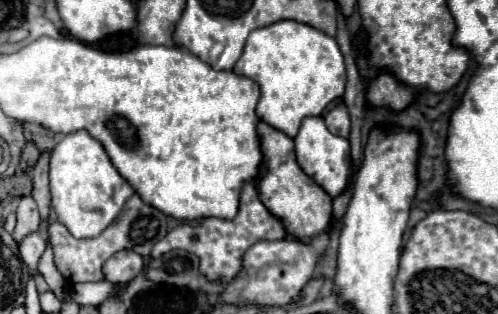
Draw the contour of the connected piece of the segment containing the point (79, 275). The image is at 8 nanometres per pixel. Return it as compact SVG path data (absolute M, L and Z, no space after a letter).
M134 194L122 208L120 216L96 238L88 238L88 240L78 240L74 238L60 222L54 222L50 224L48 228L48 242L52 246L52 252L54 252L54 264L56 268L60 270L60 274L64 276L66 284L74 284L74 282L98 282L104 278L102 274L102 264L118 250L124 250L124 248L134 248L140 256L150 256L150 250L152 246L162 240L166 236L168 228L166 228L166 216L144 204L142 198L138 194Z

